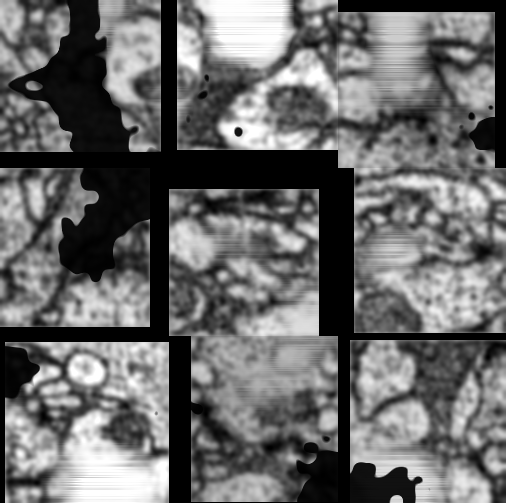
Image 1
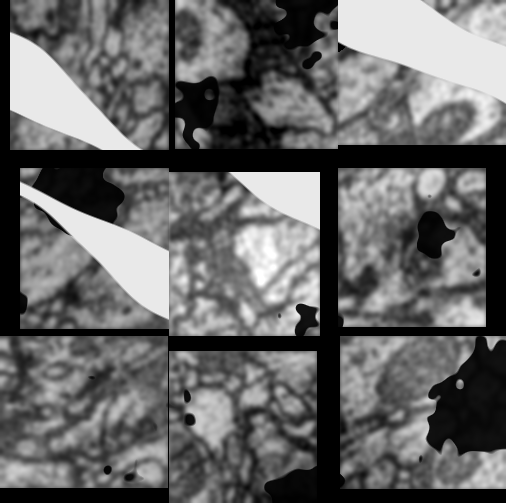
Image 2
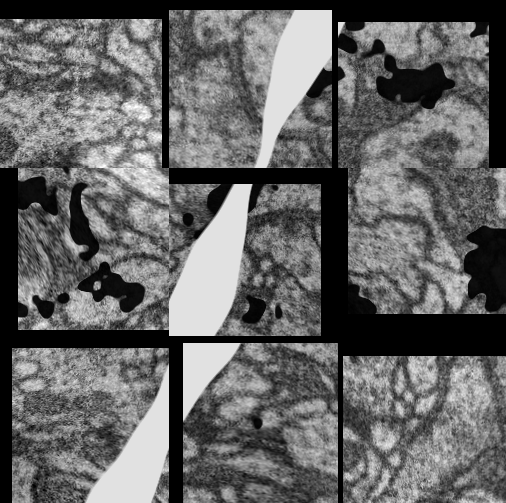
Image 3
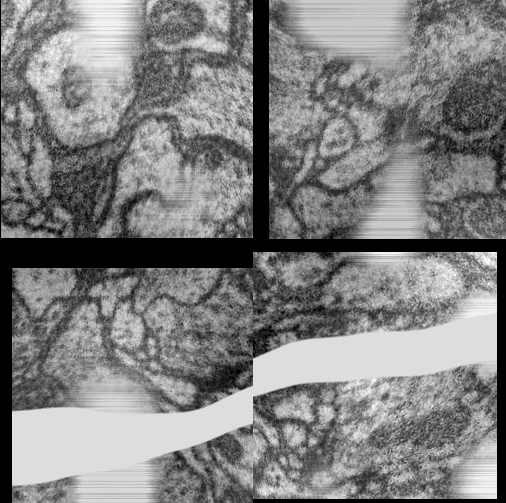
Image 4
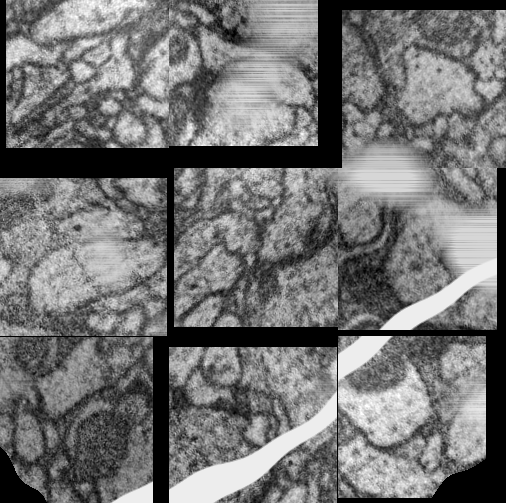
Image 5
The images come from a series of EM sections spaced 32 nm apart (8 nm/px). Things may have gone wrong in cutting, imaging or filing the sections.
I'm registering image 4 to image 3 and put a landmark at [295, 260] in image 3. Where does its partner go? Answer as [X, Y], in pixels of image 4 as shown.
[215, 207]

